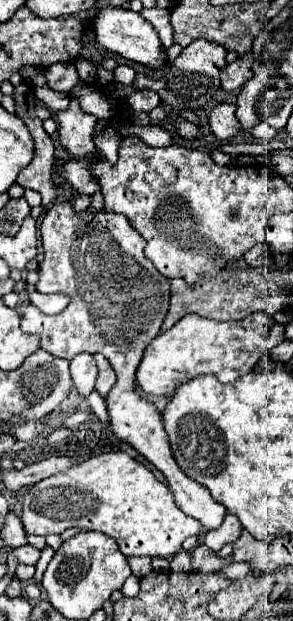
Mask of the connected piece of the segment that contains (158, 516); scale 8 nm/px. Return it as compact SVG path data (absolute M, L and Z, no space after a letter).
M126 452L90 456L72 470L34 484L22 502L22 524L28 534L38 536L58 534L70 526L98 530L116 538L124 556L150 558L172 558L182 542L202 528L176 506L170 488Z

